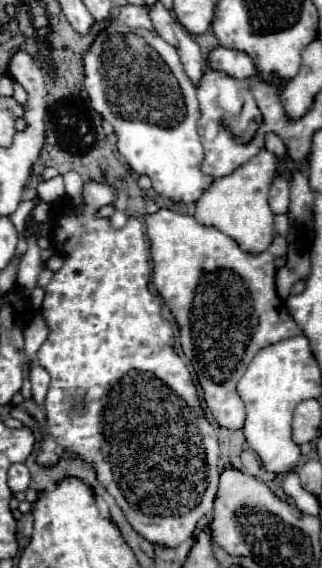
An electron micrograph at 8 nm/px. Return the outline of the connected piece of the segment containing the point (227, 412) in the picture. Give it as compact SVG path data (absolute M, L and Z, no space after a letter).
M159 209L155 215L147 215L145 223L153 259L151 281L179 325L181 349L197 373L199 385L203 389L203 399L219 427L239 431L243 429L245 421L245 407L235 391L239 377L245 373L257 351L303 333L299 325L295 325L295 321L285 309L285 303L275 291L275 259L287 253L287 239L283 235L275 235L265 251L247 253L237 245L235 239L215 227L197 223L197 219L191 215Z

